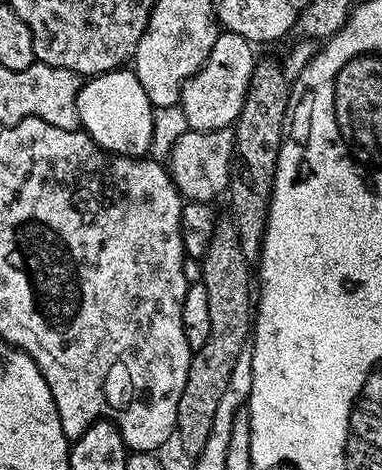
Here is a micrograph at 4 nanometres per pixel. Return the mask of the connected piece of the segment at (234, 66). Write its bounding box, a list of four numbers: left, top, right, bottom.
[179,30,254,131]

